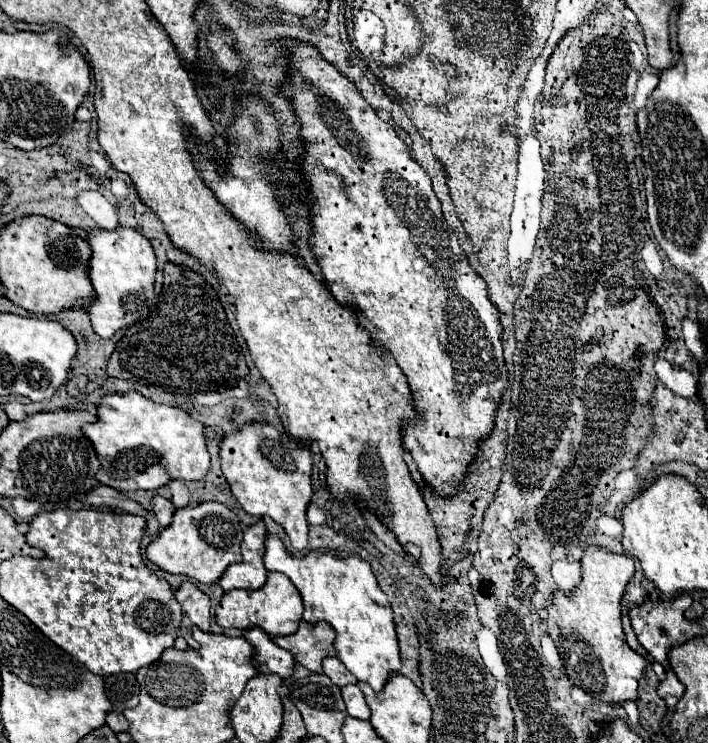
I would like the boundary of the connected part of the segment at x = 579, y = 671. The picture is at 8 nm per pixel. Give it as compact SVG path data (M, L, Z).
M589 547L583 553L581 559L582 581L573 591L573 595L563 595L557 591L557 599L551 601L549 613L547 613L547 633L555 641L559 655L563 659L565 671L573 685L589 693L591 697L603 701L603 703L625 703L625 701L637 701L637 687L639 679L645 675L647 659L635 651L625 641L623 623L621 623L621 599L625 595L625 587L633 579L635 565L633 559L627 555L617 555L599 547Z

